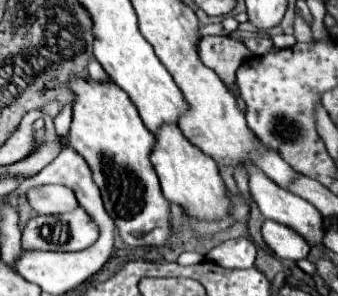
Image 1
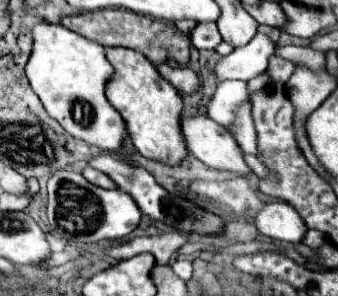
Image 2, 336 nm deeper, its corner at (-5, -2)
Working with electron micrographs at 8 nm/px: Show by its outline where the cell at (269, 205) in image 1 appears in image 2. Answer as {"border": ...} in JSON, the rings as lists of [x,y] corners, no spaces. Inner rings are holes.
{"border":[[[183,116],[181,134],[189,154],[199,158],[203,164],[219,170],[231,170],[241,176],[251,174],[243,160],[243,152],[229,130],[221,128],[221,124],[209,116]]]}

